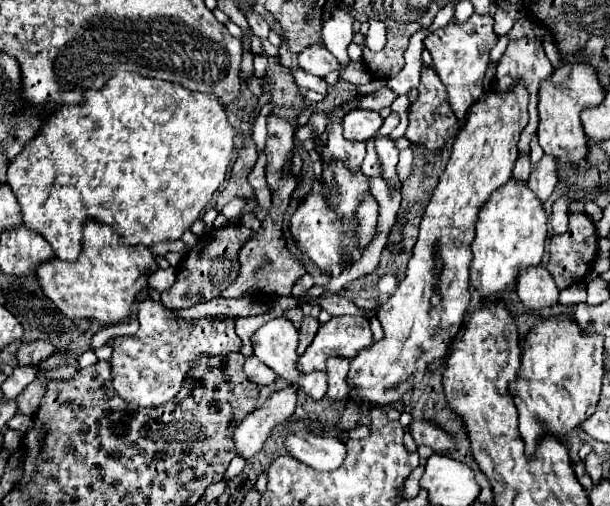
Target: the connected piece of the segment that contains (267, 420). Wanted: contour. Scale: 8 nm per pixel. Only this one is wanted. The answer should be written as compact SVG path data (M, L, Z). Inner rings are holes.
M295 387L275 391L263 403L263 407L255 409L251 415L247 415L243 419L243 423L233 433L235 453L239 457L243 457L247 461L253 455L257 455L261 451L263 443L267 441L269 433L293 415L295 403L297 403L295 391L297 391Z

